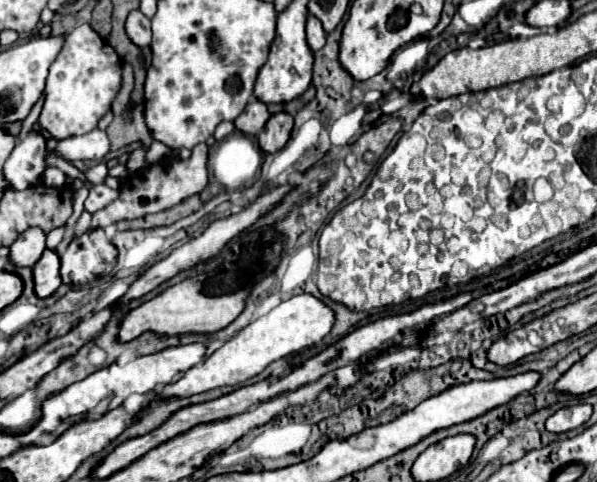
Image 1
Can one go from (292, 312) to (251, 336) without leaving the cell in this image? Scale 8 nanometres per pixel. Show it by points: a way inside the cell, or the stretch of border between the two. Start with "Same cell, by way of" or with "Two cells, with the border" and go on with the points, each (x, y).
Same cell, by way of (271, 324)

